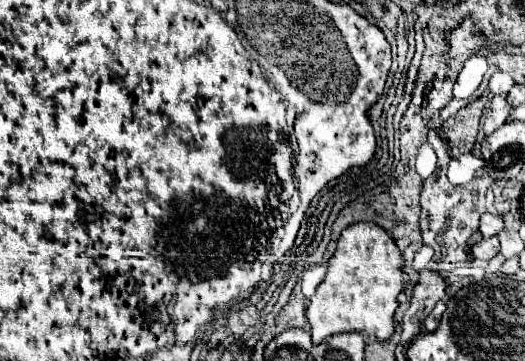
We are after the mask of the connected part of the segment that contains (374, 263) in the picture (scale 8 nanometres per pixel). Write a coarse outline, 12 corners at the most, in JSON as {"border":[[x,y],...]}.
{"border":[[378,224],[342,230],[306,308],[312,342],[388,340],[402,252]]}

